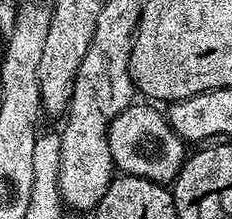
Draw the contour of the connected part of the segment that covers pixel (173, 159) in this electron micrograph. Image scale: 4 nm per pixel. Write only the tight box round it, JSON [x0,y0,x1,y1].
[106,104,187,184]

